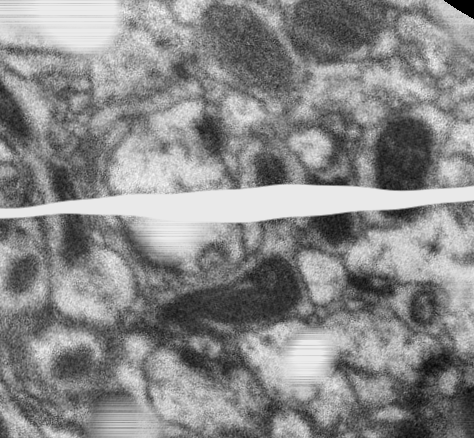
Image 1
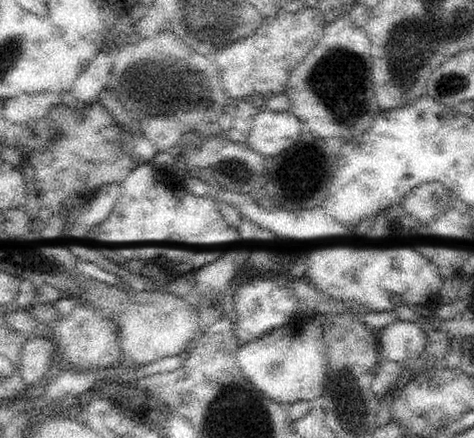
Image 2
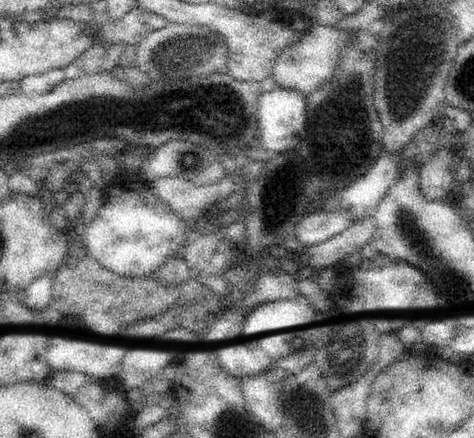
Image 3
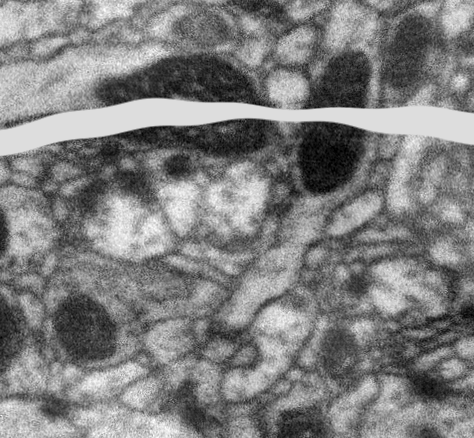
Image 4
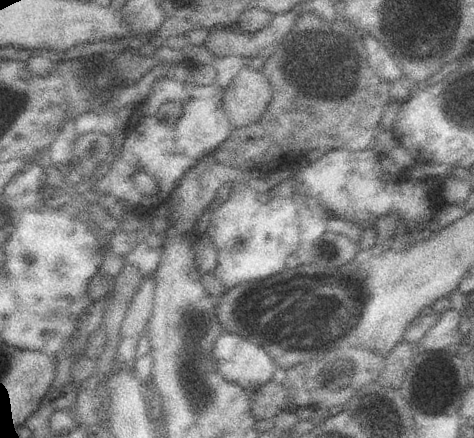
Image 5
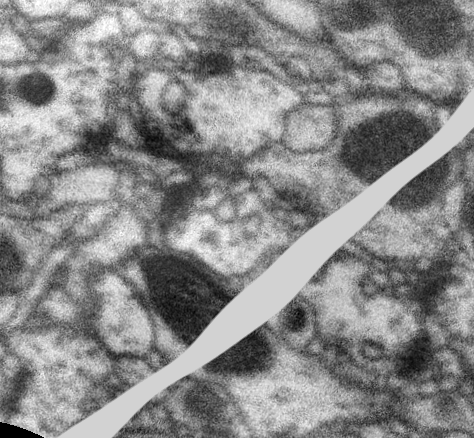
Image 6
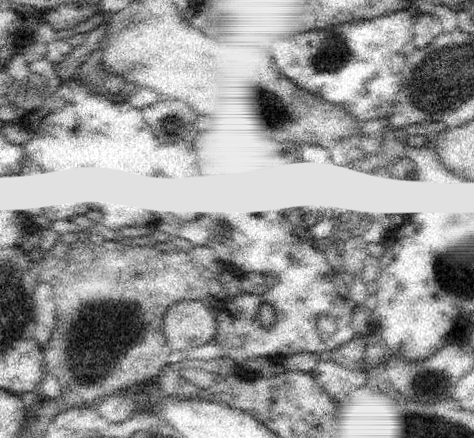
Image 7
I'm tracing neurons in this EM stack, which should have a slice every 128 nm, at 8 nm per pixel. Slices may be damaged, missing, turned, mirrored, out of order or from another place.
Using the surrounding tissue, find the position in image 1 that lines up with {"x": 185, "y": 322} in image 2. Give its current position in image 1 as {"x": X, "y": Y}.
{"x": 127, "y": 301}

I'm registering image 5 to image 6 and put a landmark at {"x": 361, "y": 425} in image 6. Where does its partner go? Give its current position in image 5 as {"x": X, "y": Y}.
{"x": 456, "y": 282}

